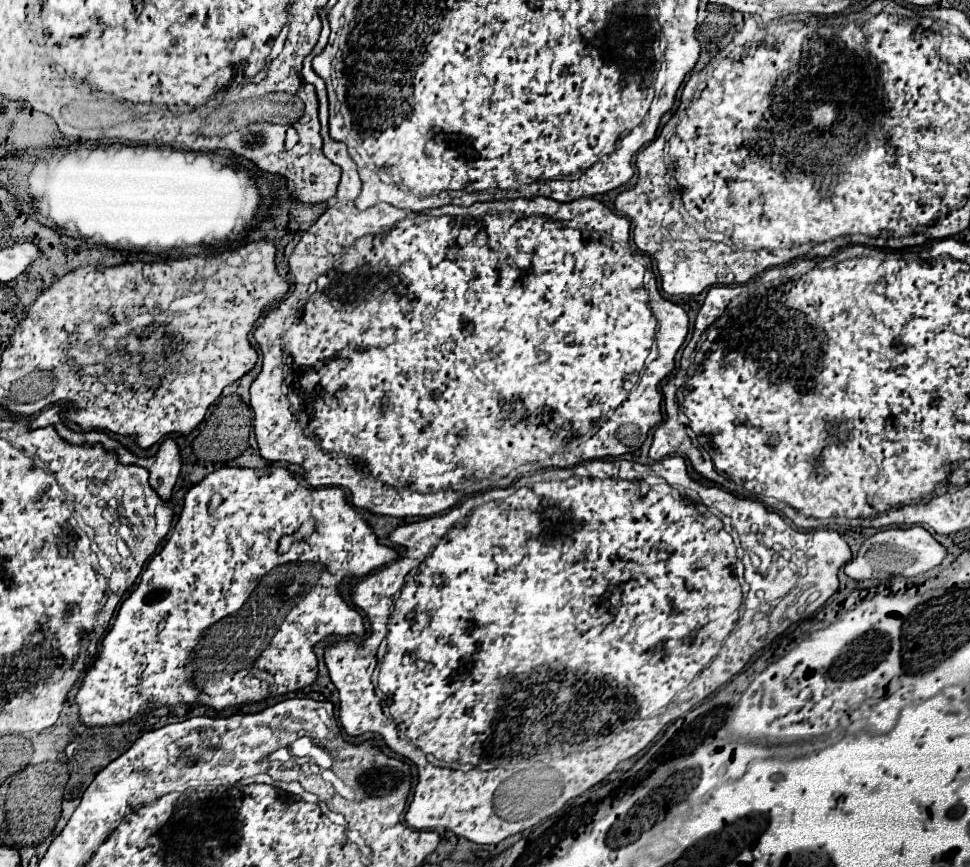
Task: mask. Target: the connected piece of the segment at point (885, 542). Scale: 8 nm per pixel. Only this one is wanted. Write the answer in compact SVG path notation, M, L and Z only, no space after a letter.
M922 526L912 528L886 528L870 536L858 550L858 554L846 562L844 572L848 578L854 580L868 580L868 578L890 578L896 574L902 576L916 576L924 574L930 568L938 566L946 556L946 548L940 546Z

